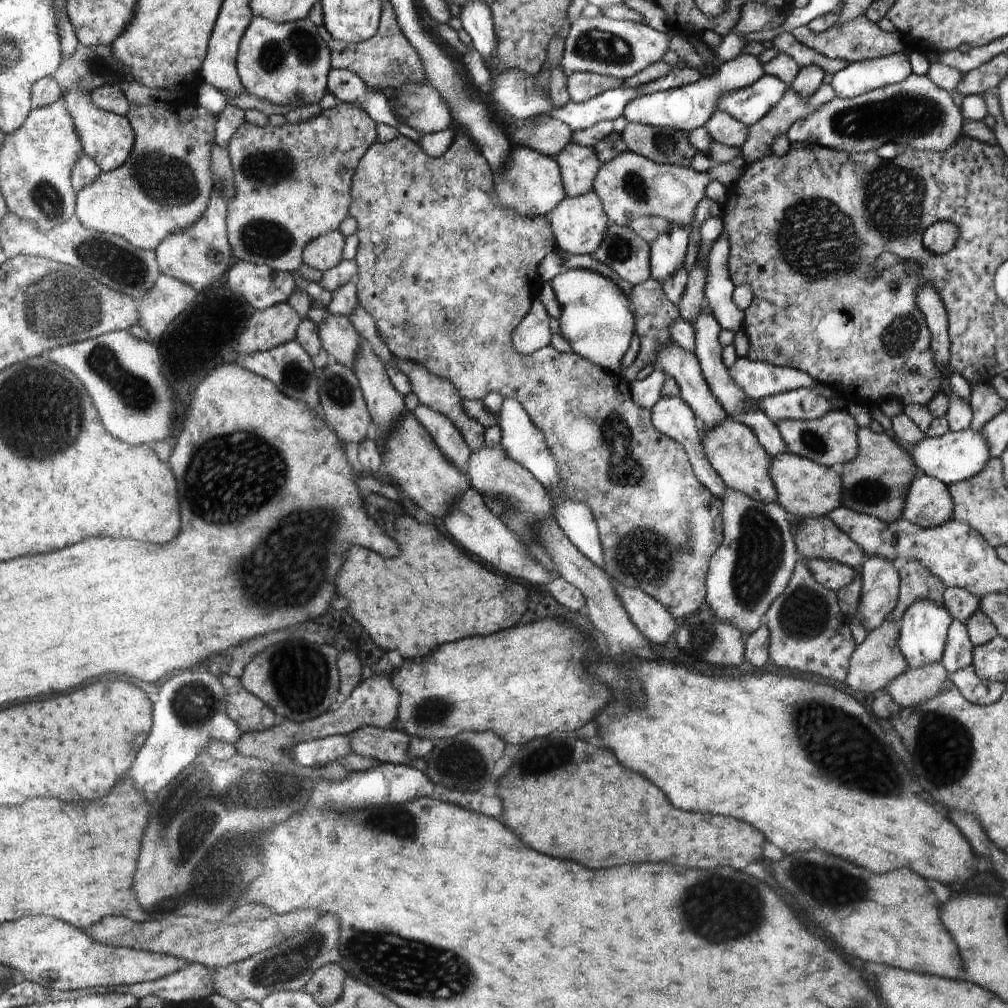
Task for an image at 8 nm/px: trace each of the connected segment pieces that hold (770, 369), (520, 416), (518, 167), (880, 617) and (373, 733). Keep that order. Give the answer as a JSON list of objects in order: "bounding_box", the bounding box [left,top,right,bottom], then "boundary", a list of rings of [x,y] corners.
[{"bounding_box":[726,357,818,401],"boundary":[[[747,357],[736,358],[730,368],[726,368],[734,384],[746,396],[759,401],[766,396],[807,389],[816,391],[818,382],[793,367],[778,367],[766,362],[752,361]]]},{"bounding_box":[499,398,560,485],"boundary":[[[503,398],[500,406],[499,426],[502,431],[501,446],[508,452],[508,456],[520,462],[526,470],[543,485],[552,484],[560,480],[559,470],[556,468],[556,458],[548,450],[546,436],[532,423],[527,411],[516,398]]]},{"bounding_box":[493,145,567,219],"boundary":[[[518,145],[512,148],[512,154],[504,162],[500,174],[494,173],[493,177],[494,200],[500,206],[516,210],[524,218],[537,219],[549,215],[567,197],[558,160],[528,147]]]},{"bounding_box":[858,556,900,631],"boundary":[[[870,556],[862,563],[862,600],[858,618],[864,622],[864,628],[868,631],[880,628],[896,607],[900,576],[895,563],[884,556]]]},{"bounding_box":[348,726,426,770],"boundary":[[[364,726],[348,734],[350,750],[356,755],[378,760],[380,763],[416,766],[426,770],[423,758],[412,758],[408,754],[411,736],[394,729]]]}]

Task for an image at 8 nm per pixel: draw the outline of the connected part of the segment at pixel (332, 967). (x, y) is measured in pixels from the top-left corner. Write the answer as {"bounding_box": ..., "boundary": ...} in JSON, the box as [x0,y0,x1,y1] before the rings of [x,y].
{"bounding_box":[303,963,346,1007],"boundary":[[[338,963],[324,964],[312,974],[303,990],[308,992],[321,1007],[328,1006],[342,998],[346,980],[346,970],[340,968]]]}

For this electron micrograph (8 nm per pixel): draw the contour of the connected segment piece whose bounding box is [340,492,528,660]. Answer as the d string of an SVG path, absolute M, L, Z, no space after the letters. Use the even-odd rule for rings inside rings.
M371 492L366 496L366 510L388 538L396 538L396 542L404 546L404 554L400 554L400 558L382 558L372 550L356 546L356 550L352 550L352 558L348 558L348 566L344 566L344 574L340 574L340 596L350 600L348 612L368 630L370 638L382 650L398 650L402 658L412 660L420 652L422 656L426 656L428 648L432 652L440 644L478 634L488 636L520 622L522 614L526 612L528 598L528 592L520 582L514 582L511 577L500 576L480 562L474 562L432 524L418 522L410 516L399 501L394 502Z

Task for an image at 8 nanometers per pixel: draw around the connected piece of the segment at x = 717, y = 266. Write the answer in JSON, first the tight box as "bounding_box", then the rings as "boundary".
{"bounding_box":[704,237,745,332],"boundary":[[[719,237],[711,246],[704,297],[721,329],[736,332],[743,329],[745,312],[732,302],[735,285],[728,276],[729,253],[730,244],[726,237]]]}

